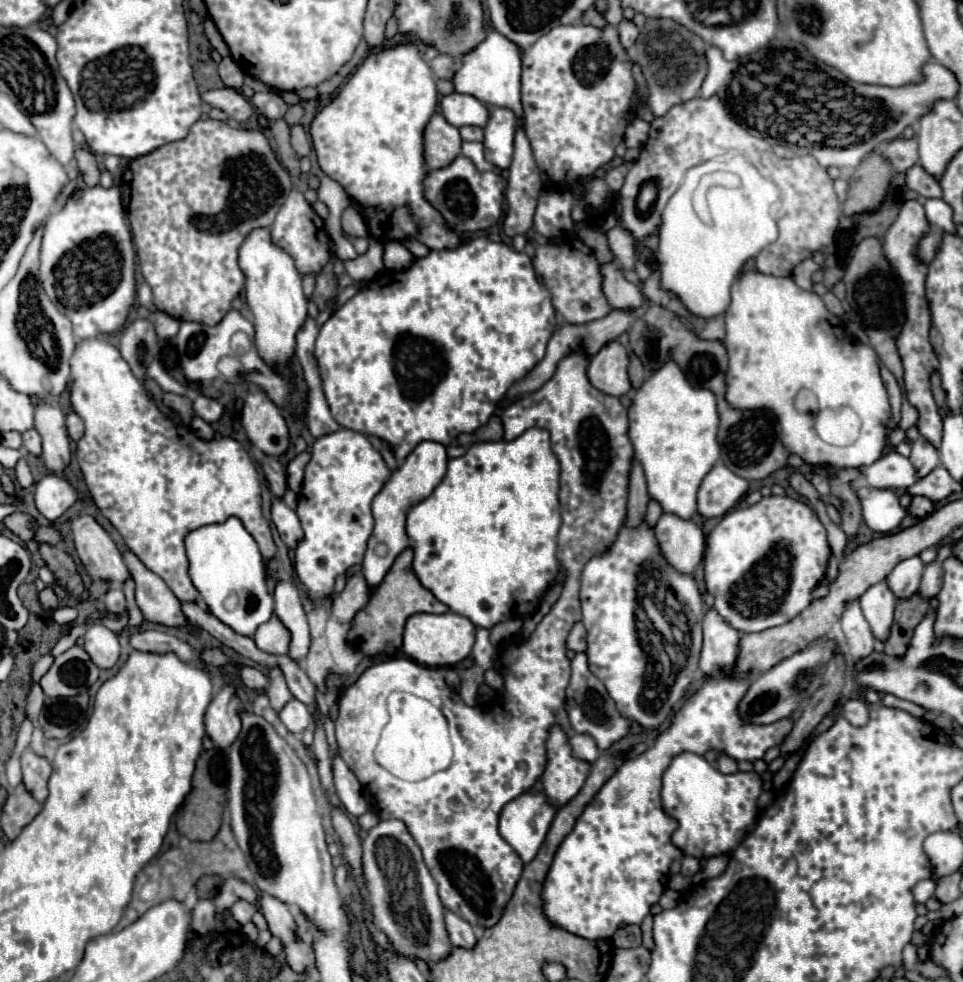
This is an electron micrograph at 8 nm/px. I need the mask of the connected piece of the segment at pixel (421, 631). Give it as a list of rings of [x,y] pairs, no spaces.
[[[446,611],[442,615],[430,615],[430,613],[418,613],[412,615],[406,621],[404,629],[404,653],[416,663],[426,665],[426,667],[444,667],[444,665],[454,665],[462,659],[466,659],[472,651],[476,639],[476,627],[470,623],[470,619]]]

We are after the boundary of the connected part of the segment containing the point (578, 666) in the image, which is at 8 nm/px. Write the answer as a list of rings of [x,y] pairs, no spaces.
[[[576,653],[576,657],[572,659],[572,679],[566,689],[566,713],[568,713],[572,729],[576,733],[592,735],[600,751],[606,751],[614,741],[622,739],[630,729],[630,723],[622,719],[614,701],[606,693],[606,687],[602,685],[602,681],[598,681],[590,673],[588,663],[586,663],[586,653]]]

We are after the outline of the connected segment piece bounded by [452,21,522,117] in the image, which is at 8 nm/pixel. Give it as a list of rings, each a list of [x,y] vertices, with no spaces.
[[[484,21],[486,37],[478,43],[472,51],[462,57],[460,69],[454,73],[454,89],[456,93],[466,93],[476,97],[478,101],[492,105],[492,107],[506,107],[512,109],[518,117],[522,117],[522,103],[520,103],[520,53],[518,47],[500,35],[488,21]]]

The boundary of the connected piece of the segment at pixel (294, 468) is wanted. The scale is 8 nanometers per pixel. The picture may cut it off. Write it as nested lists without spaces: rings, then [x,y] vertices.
[[[300,453],[300,455],[296,455],[296,459],[290,461],[288,467],[286,467],[286,473],[288,473],[288,487],[290,487],[294,493],[300,491],[302,475],[304,475],[304,467],[306,467],[308,459],[310,459],[308,453]]]

